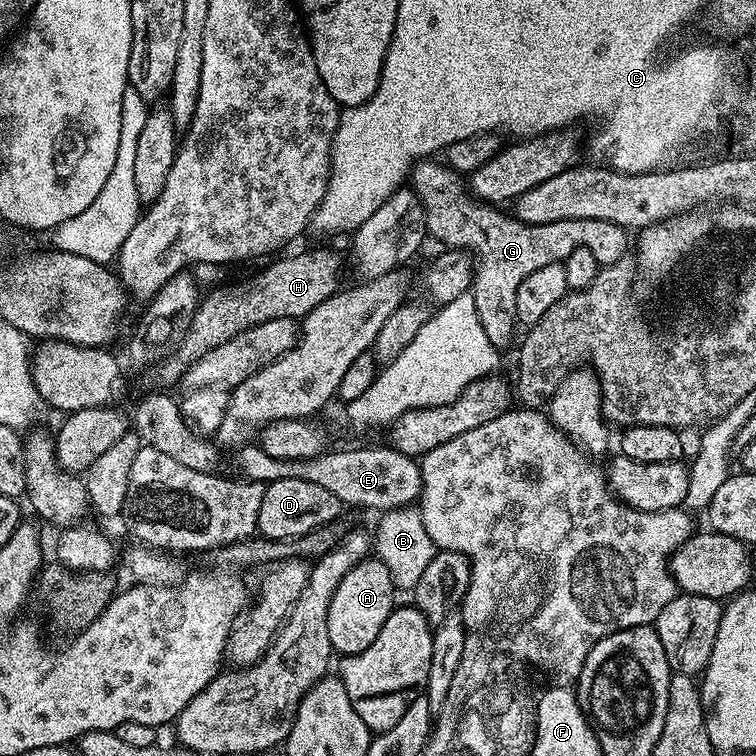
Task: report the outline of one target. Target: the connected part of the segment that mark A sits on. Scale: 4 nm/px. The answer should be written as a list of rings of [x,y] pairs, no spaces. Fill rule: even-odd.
[[[379,558],[359,560],[338,582],[338,590],[334,590],[334,598],[330,602],[328,629],[333,653],[341,657],[357,656],[374,638],[378,638],[378,630],[382,630],[386,618],[390,618],[392,609],[397,607],[398,589],[391,580],[390,570]]]

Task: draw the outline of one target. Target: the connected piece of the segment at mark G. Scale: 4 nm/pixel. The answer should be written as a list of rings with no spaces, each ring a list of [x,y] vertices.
[[[417,159],[411,165],[410,186],[422,202],[428,236],[441,240],[445,249],[463,250],[474,257],[470,291],[476,307],[476,322],[483,339],[485,336],[496,348],[506,347],[512,340],[512,331],[518,328],[518,286],[534,270],[561,263],[579,248],[591,250],[602,266],[618,264],[623,256],[629,255],[629,229],[594,218],[523,224],[515,215],[508,213],[507,216],[499,207],[477,200],[465,177],[447,163],[424,159]]]

